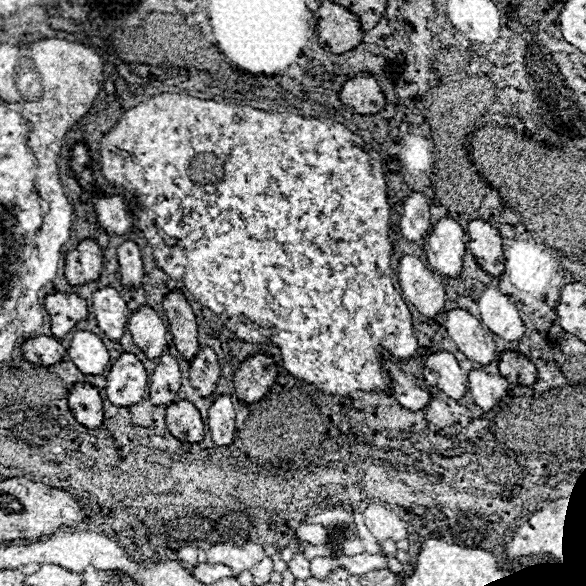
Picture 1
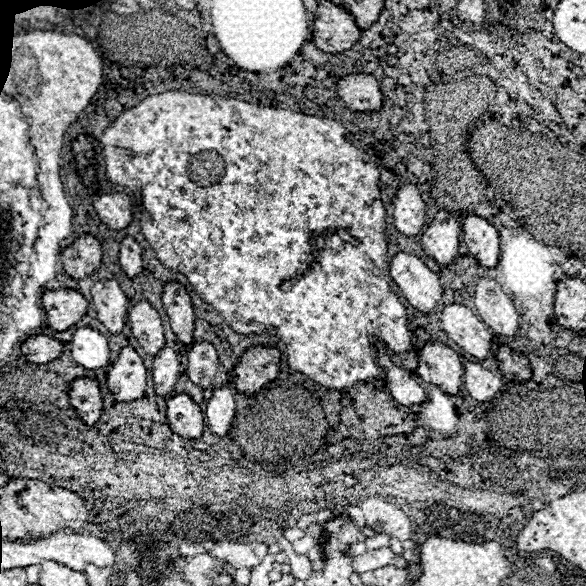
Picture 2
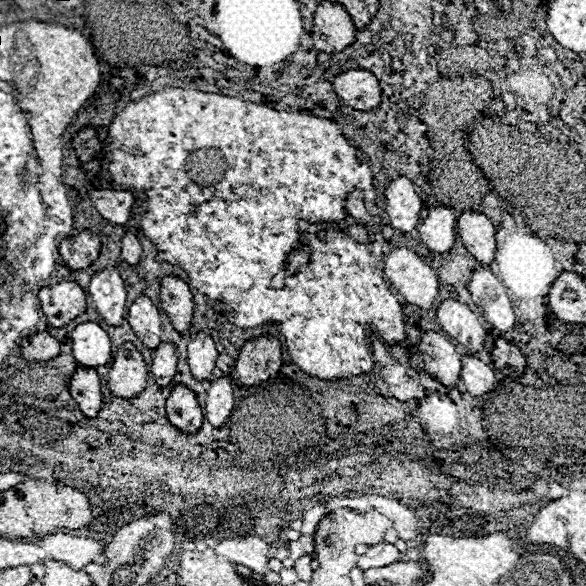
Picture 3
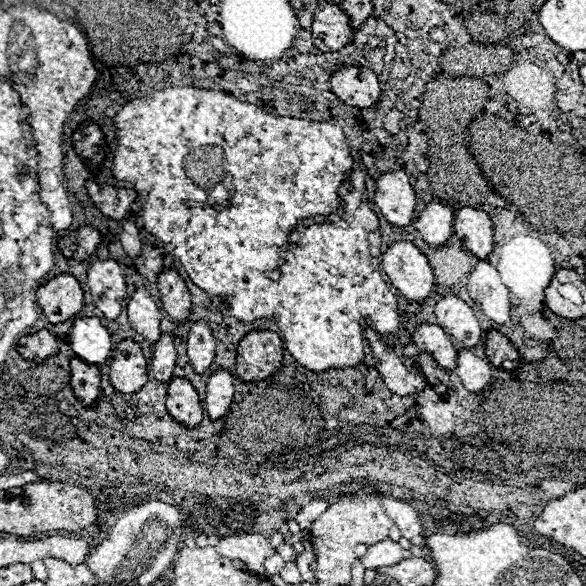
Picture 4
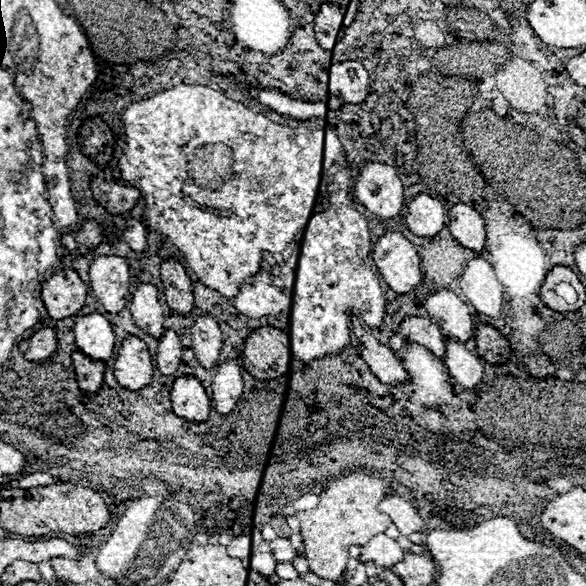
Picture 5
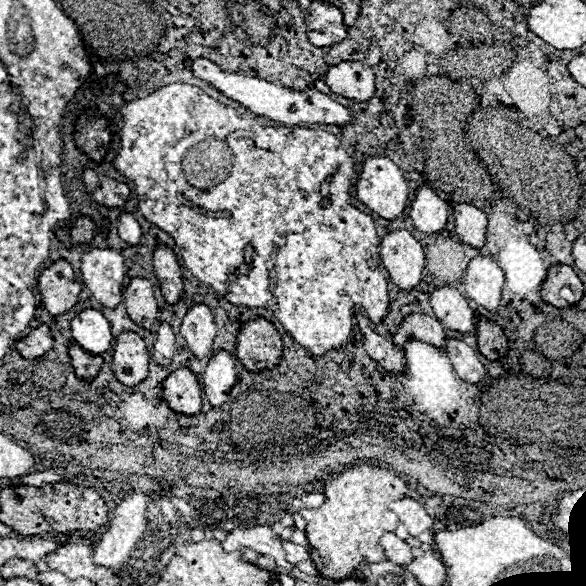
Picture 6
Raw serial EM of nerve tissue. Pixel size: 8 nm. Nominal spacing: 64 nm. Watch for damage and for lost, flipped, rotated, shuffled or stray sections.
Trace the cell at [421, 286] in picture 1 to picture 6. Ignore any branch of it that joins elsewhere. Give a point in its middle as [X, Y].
[403, 257]

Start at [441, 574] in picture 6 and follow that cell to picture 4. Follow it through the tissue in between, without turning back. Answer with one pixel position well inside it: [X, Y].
[413, 574]

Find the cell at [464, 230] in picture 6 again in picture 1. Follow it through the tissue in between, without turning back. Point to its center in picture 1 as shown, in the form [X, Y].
[485, 244]

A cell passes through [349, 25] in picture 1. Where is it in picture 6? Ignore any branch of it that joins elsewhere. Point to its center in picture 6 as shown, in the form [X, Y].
[326, 26]

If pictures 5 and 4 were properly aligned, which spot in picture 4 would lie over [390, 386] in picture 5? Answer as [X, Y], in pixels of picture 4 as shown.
[398, 388]

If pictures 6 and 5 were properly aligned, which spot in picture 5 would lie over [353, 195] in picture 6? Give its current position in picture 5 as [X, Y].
[344, 193]

